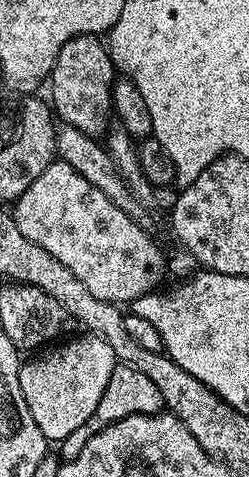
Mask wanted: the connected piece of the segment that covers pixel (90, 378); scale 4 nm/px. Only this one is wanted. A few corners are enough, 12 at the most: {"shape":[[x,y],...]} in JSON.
{"shape":[[89,333],[28,357],[25,404],[51,444],[97,412],[117,365]]}

